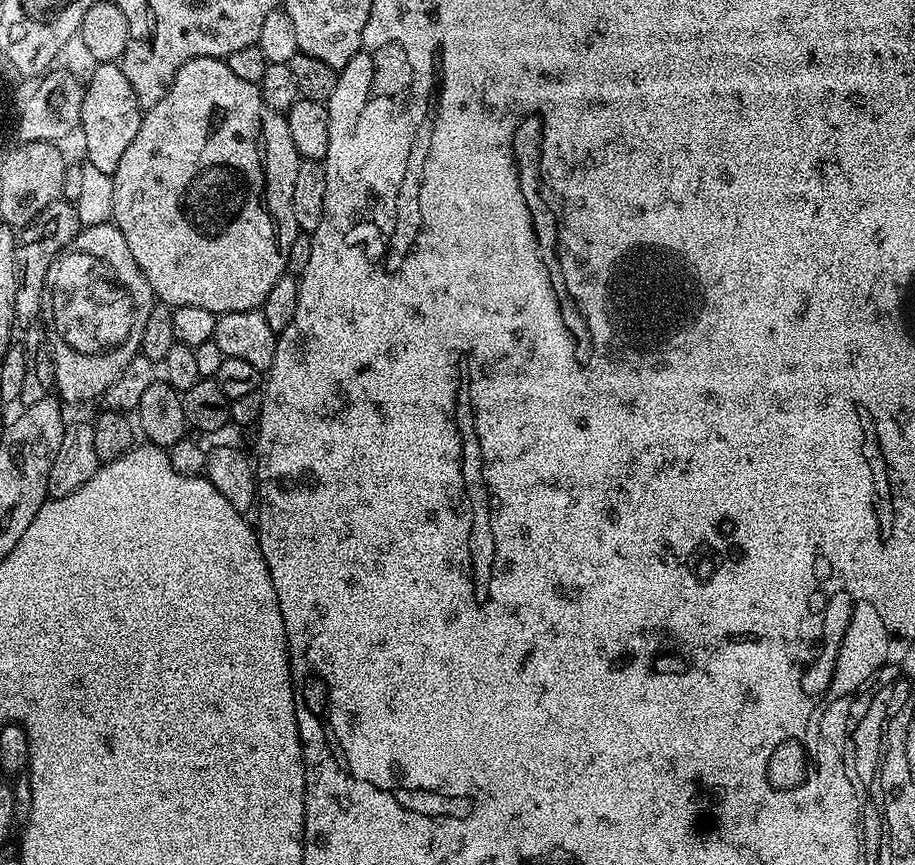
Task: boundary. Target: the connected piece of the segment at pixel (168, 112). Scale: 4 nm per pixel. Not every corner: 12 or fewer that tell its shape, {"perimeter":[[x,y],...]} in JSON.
{"perimeter":[[196,56],[111,175],[153,297],[263,309],[287,115]]}

